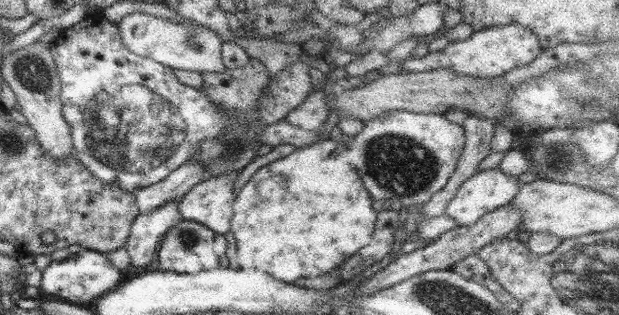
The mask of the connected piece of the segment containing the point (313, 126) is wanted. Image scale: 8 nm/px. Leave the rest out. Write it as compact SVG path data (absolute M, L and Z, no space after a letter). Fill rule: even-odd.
M315 90L298 108L292 110L283 119L292 126L316 132L324 126L329 114L329 109L325 103L325 93Z

